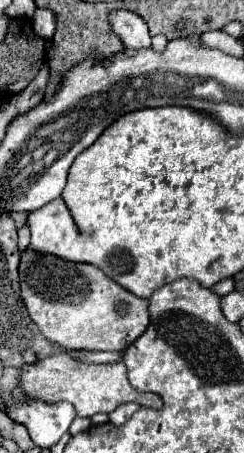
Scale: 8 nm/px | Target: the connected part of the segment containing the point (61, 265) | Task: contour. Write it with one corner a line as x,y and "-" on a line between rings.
26,250
20,258
22,298
42,334
66,350
124,352
150,322
148,300
112,282
100,268

